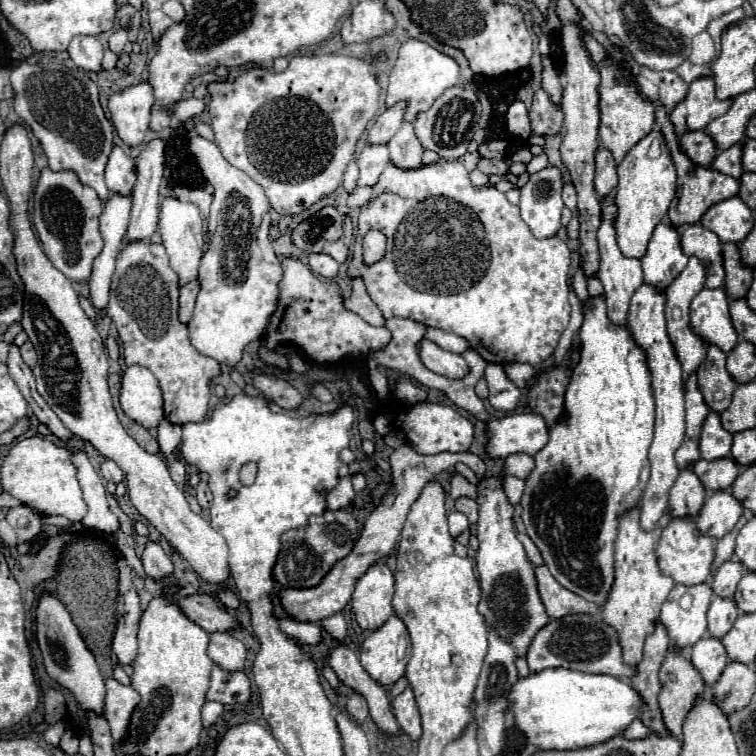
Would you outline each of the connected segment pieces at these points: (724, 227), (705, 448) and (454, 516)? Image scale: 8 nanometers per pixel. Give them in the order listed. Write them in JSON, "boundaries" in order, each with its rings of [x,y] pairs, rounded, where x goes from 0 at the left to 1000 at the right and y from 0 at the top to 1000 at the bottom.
{"boundaries":[[[[968,261],[942,271],[929,284],[926,298],[944,306],[955,321],[979,321],[992,308],[997,287],[979,261]]],[[[939,544],[939,549],[931,557],[929,575],[926,575],[929,607],[944,610],[944,607],[966,604],[966,591],[968,591],[968,575],[963,570],[958,570],[958,565],[952,562],[950,546]]],[[[598,676],[598,679],[593,681],[593,694],[595,694],[595,705],[598,705],[601,710],[603,710],[606,705],[611,705],[611,702],[616,702],[616,700],[622,697],[616,681],[608,679],[608,676]]]]}

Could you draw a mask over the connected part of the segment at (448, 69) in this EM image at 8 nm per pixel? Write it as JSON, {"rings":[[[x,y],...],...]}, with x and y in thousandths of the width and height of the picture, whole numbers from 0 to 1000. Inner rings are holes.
{"rings":[[[540,52],[532,62],[529,62],[529,73],[526,81],[516,97],[516,112],[513,112],[513,123],[511,123],[511,142],[519,142],[526,134],[537,134],[537,149],[534,149],[534,160],[548,163],[548,157],[553,155],[553,149],[566,147],[566,142],[593,118],[603,110],[606,104],[606,86],[574,67],[569,60],[553,54],[553,52]]]}

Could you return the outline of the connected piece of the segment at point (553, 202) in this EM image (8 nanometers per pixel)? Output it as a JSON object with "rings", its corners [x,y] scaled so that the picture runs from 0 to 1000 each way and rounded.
{"rings":[[[722,221],[688,250],[688,282],[709,316],[733,313],[743,287],[743,231],[735,221]]]}

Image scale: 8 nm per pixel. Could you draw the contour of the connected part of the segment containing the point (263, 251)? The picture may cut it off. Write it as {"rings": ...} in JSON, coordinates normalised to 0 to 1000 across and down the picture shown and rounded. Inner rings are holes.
{"rings":[[[259,181],[251,184],[249,197],[259,208],[272,239],[283,247],[280,279],[275,287],[278,319],[265,348],[267,382],[249,427],[251,454],[262,467],[302,485],[312,485],[323,459],[349,443],[365,409],[373,353],[360,332],[360,319],[354,316],[360,295],[357,269],[347,247],[325,229],[307,221],[280,187]]]}

